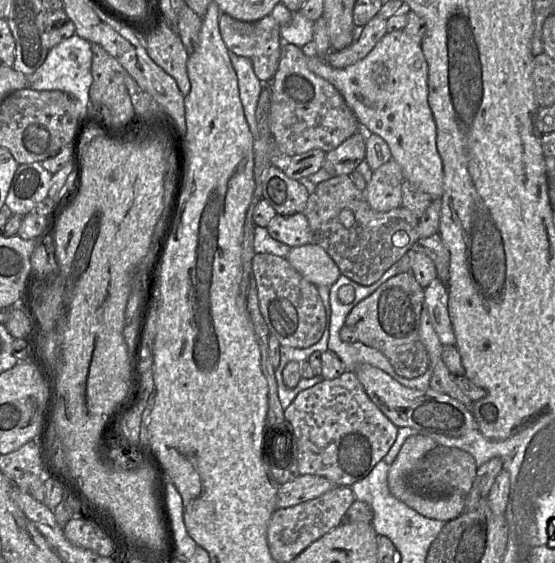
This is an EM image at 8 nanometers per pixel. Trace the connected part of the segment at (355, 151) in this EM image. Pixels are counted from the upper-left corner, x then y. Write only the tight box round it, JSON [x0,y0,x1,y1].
[323,129,366,176]

